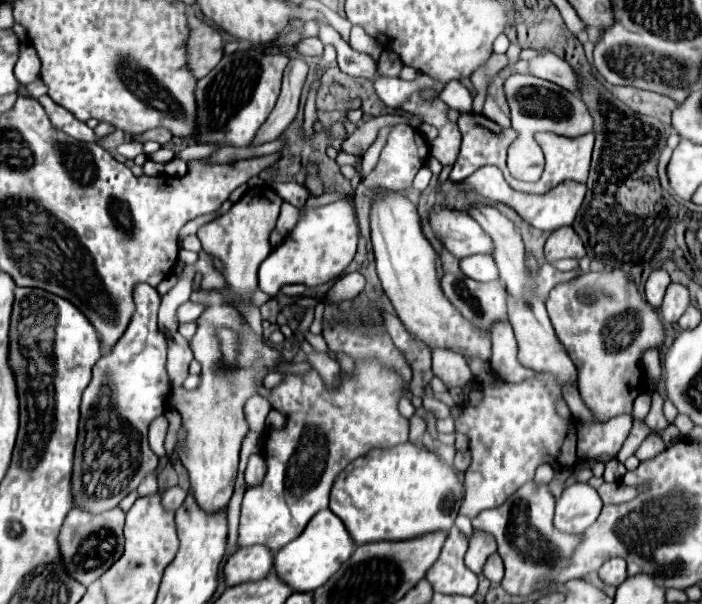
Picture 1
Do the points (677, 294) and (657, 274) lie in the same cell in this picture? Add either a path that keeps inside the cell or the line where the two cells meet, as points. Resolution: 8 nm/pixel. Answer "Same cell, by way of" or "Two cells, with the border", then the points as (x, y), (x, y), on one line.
Two cells, with the border (659, 310), (659, 308), (662, 306), (663, 298), (666, 294), (668, 285), (670, 285), (670, 283), (673, 280)

